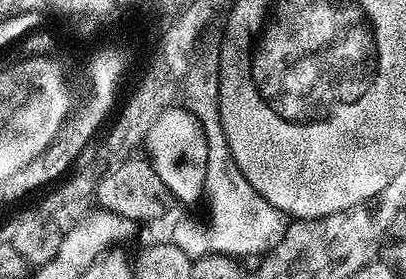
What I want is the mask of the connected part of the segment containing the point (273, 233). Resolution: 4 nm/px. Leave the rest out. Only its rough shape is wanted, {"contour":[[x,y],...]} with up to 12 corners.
{"contour":[[219,32],[181,89],[208,145],[210,220],[180,220],[191,257],[261,257],[288,219],[240,173],[220,121]]}

